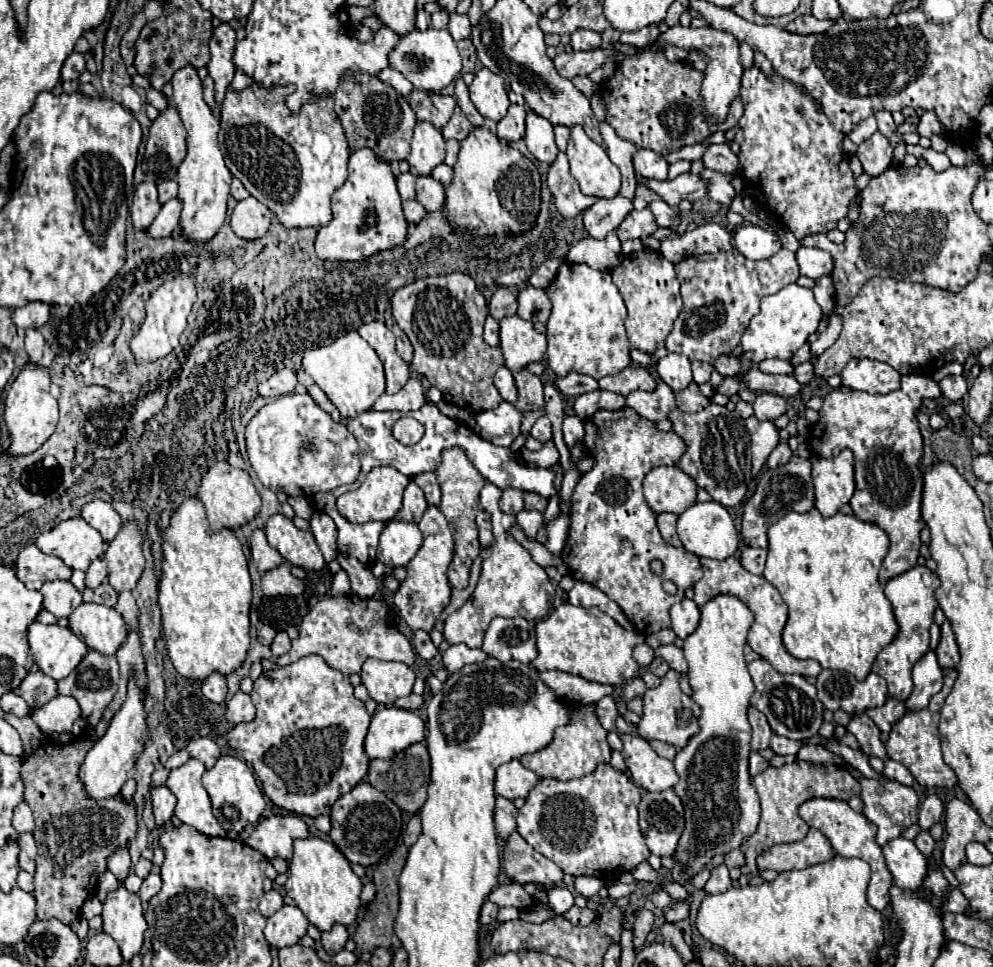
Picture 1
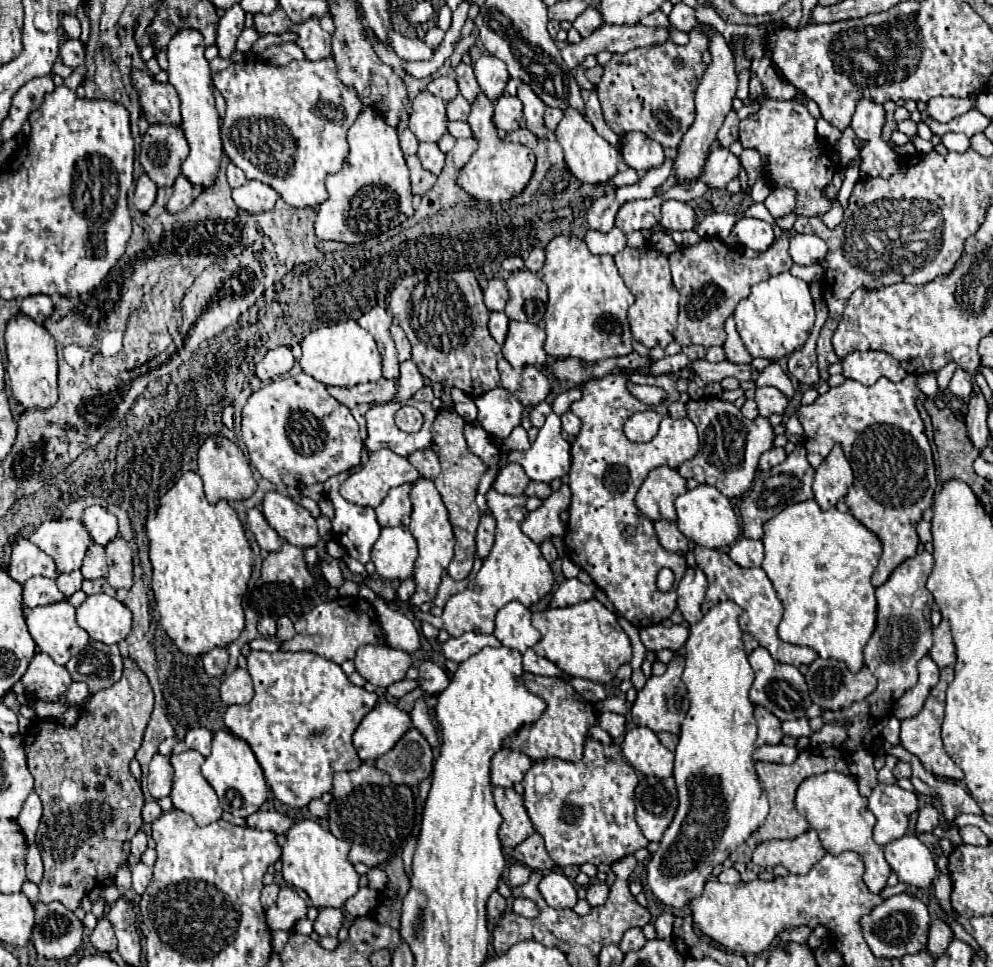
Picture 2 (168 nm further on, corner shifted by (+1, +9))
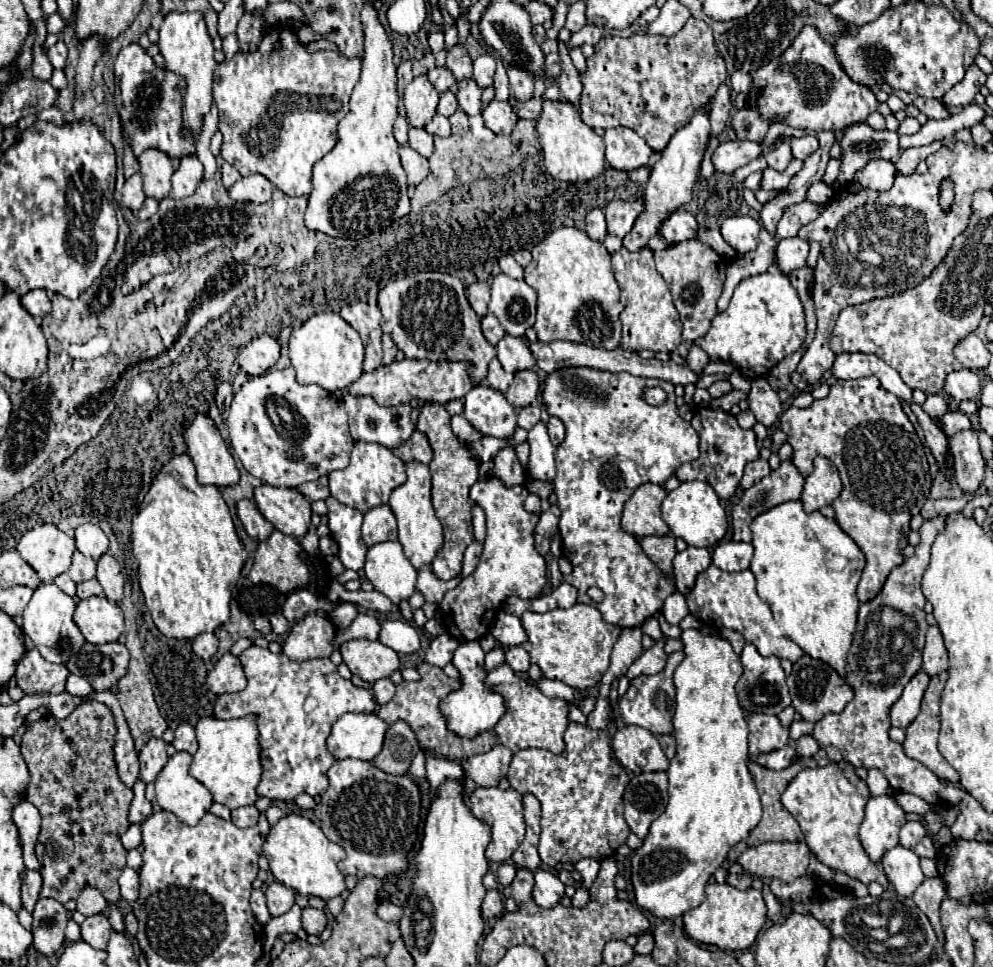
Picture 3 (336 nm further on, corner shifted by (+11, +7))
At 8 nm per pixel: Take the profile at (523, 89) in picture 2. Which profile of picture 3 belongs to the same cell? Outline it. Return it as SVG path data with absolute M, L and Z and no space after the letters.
M506 65L508 77L510 77L510 89L512 95L520 101L528 101L532 97L532 87L534 87L534 77L532 73L524 69L516 69L514 65Z

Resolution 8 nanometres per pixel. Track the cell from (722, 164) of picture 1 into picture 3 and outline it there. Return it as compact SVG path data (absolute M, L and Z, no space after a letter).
M722 83L718 87L714 105L710 109L710 123L712 123L712 137L718 137L724 129L726 123L730 119L730 111L732 111L732 91L726 83Z

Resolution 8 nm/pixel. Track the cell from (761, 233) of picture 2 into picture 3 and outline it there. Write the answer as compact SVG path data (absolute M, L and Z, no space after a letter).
M748 215L728 217L722 223L722 237L728 245L732 245L738 253L748 253L758 247L758 233L760 225L756 219Z

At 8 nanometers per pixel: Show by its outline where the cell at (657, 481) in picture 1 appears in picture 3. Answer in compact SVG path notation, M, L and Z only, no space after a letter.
M654 483L640 485L624 505L622 529L638 539L646 535L668 535L670 527L660 517L660 503L664 497L664 487Z

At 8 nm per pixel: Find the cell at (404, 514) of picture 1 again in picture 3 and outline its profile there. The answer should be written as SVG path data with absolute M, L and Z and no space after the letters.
M388 505L374 507L364 515L362 541L366 543L366 547L378 545L380 541L398 541L396 517Z

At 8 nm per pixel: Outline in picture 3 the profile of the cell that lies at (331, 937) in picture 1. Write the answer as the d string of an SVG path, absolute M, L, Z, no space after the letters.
M306 907L302 911L302 929L308 935L320 935L326 927L326 915L322 909L314 909L314 907Z

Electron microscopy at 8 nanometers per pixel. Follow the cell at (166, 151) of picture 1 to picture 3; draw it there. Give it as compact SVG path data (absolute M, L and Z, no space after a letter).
M148 149L138 157L140 173L144 177L144 193L146 197L152 197L156 201L162 201L168 197L172 183L170 177L174 173L174 161L156 149Z

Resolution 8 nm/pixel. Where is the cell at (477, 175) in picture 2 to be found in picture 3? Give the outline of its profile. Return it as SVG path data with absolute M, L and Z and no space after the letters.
M468 79L468 81L458 81L458 93L456 93L456 99L460 103L460 109L468 115L476 115L480 113L480 95L482 95L482 89L476 85L474 79Z

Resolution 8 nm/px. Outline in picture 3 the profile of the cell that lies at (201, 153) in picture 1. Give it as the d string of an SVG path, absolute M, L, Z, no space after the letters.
M168 13L168 15L164 15L158 47L166 59L166 69L170 69L186 79L184 125L188 129L192 129L194 135L198 135L202 129L204 113L212 105L212 75L216 69L214 45L208 35L204 17L200 17L200 13Z

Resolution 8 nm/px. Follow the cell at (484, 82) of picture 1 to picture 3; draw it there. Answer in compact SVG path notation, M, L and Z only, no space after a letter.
M488 53L474 59L474 81L484 89L494 83L494 71L496 71L496 59Z

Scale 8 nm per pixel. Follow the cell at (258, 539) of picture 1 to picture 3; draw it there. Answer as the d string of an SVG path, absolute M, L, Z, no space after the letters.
M240 499L238 501L238 517L240 517L246 533L254 541L264 541L274 531L274 525L262 517L262 513L258 511L258 507L252 499Z

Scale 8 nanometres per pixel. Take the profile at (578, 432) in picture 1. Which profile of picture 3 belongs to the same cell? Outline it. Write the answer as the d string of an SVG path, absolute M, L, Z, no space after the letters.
M550 417L550 421L546 423L546 427L548 427L550 441L554 445L560 445L564 441L564 425L562 425L562 421L558 417Z

